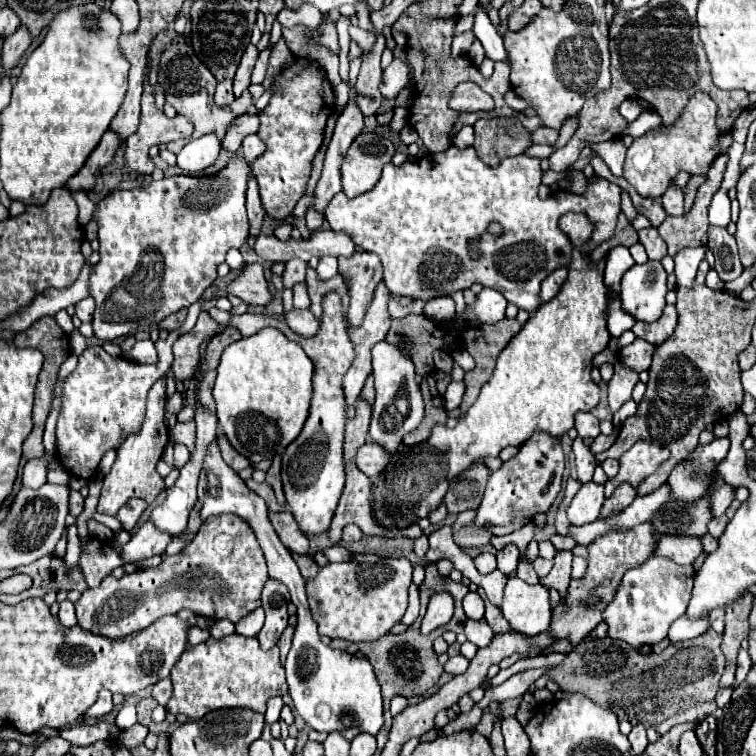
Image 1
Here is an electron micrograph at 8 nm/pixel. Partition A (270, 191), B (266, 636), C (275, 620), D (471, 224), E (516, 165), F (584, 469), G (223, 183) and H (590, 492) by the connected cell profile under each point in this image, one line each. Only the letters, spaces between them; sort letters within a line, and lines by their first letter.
A
B C
D E
F
G
H

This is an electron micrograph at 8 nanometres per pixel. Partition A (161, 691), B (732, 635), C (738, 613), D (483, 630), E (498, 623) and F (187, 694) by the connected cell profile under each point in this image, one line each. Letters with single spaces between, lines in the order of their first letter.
A
B C
D
E
F

